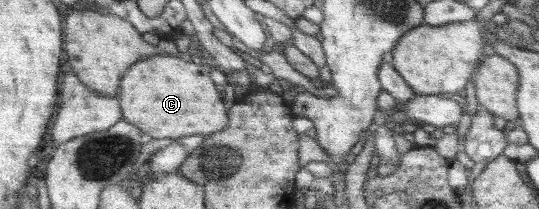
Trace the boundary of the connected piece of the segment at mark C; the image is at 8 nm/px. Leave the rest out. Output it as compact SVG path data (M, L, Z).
M158 53L138 60L122 76L118 93L122 119L146 133L149 139L218 133L230 125L224 103L208 75L208 66Z

